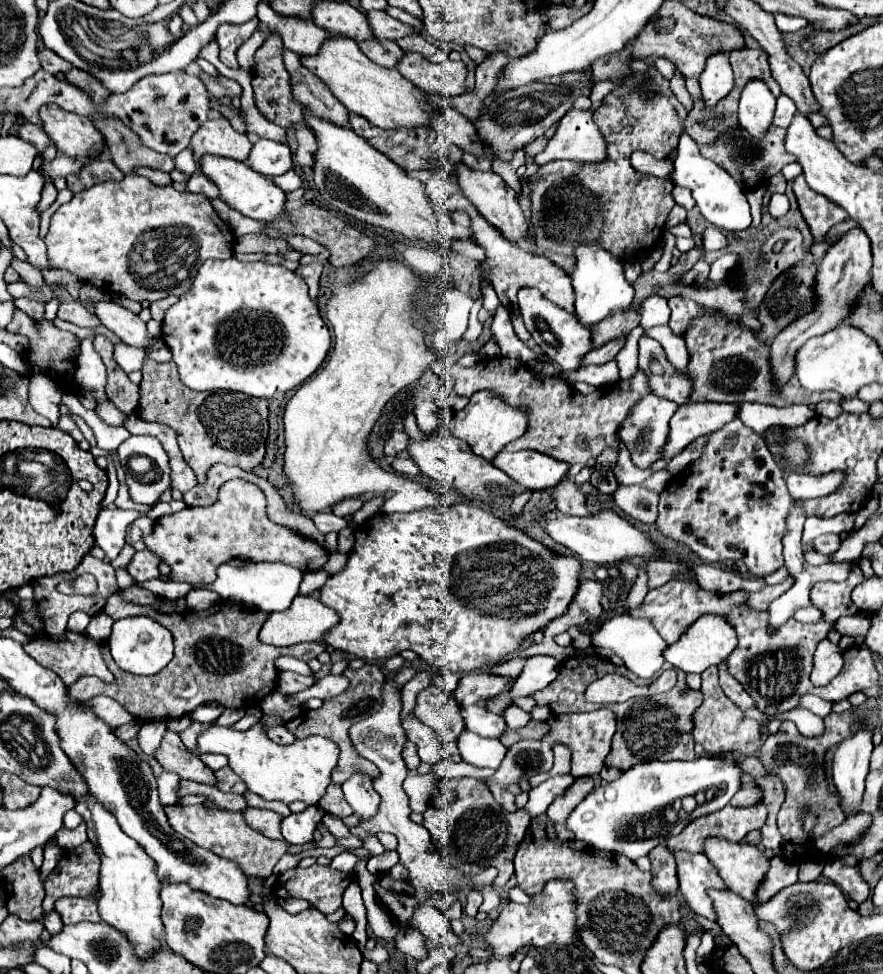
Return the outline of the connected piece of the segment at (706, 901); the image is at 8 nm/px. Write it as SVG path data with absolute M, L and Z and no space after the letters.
M675 852L677 870L679 870L679 890L687 900L689 908L715 922L717 914L713 908L713 900L707 894L709 888L727 890L721 876L717 876L717 868L709 862L705 854L689 854L689 852Z

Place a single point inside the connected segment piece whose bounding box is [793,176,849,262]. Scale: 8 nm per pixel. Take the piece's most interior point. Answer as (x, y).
(821, 215)

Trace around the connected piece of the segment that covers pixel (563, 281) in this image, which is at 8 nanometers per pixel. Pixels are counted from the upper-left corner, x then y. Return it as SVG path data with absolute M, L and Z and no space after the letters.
M459 192L459 210L465 210L471 214L471 228L473 228L473 242L479 244L485 254L487 254L487 262L485 262L485 268L483 272L489 276L501 304L509 310L511 314L511 322L513 322L513 330L517 332L519 340L527 342L531 336L529 336L529 330L525 328L523 320L521 320L521 312L519 312L519 306L517 306L517 292L521 288L537 288L547 300L551 300L553 304L561 306L563 310L567 310L569 314L573 314L573 288L571 288L571 280L567 276L567 272L559 266L555 266L553 262L549 262L545 256L537 256L537 254L531 254L531 252L525 252L521 250L517 244L505 240L501 236L499 230L495 230L491 224L487 224L487 220L473 208L473 204L469 200L465 200Z

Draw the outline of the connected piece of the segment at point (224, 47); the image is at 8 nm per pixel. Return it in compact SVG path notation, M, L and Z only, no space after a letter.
M253 18L245 24L221 24L221 28L217 28L217 44L221 48L221 62L225 62L229 68L239 68L235 52L237 48L255 32L259 20Z

